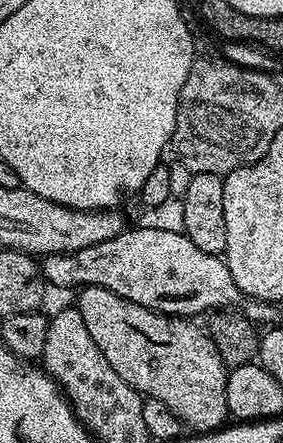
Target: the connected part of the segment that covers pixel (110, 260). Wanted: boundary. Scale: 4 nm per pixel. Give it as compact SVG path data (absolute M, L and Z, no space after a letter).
M130 226L125 232L116 234L116 238L108 238L108 242L100 242L96 246L88 246L75 252L56 252L53 256L45 257L40 267L42 277L51 289L78 290L83 286L100 286L104 290L112 290L112 294L120 294L120 298L128 298L128 302L136 302L136 306L144 306L148 310L158 312L161 316L198 318L201 312L210 314L215 310L226 310L234 306L237 300L243 299L225 259L200 250L200 246L195 246L183 231Z

